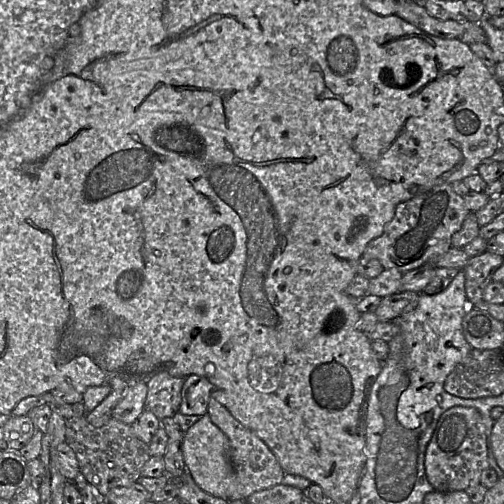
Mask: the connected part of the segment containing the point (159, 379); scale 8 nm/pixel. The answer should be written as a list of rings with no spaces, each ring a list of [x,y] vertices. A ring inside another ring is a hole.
[[[166,372],[151,376],[147,382],[145,409],[152,412],[160,421],[172,417],[181,404],[181,390],[185,377],[174,377]]]

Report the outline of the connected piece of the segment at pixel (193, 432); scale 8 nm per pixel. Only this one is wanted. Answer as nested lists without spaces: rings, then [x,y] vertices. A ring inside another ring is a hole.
[[[209,415],[200,416],[183,435],[182,454],[187,471],[206,493],[228,501],[229,488],[235,481],[235,472],[228,456],[228,439],[211,421]]]

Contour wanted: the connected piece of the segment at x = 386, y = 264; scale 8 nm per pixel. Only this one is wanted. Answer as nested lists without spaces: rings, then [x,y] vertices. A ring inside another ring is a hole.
[[[450,184],[436,185],[425,193],[400,202],[382,235],[367,244],[362,257],[376,258],[384,269],[394,268],[404,274],[447,252],[452,247],[452,235],[461,228],[469,213],[464,198],[456,194]]]

